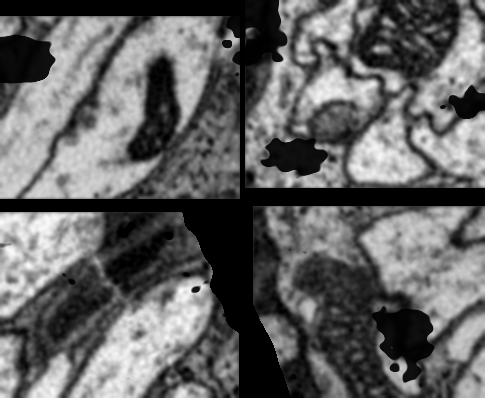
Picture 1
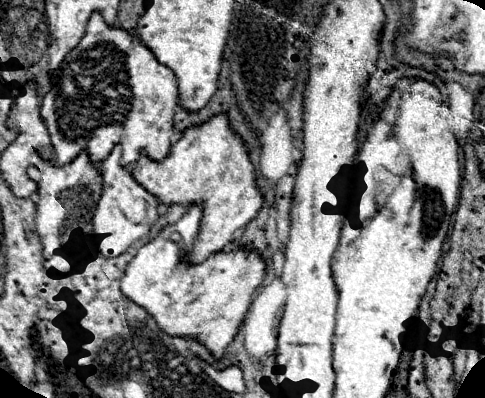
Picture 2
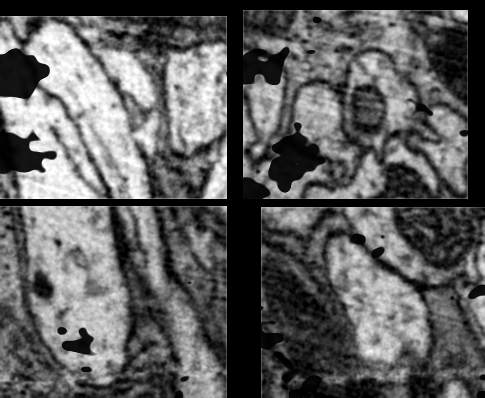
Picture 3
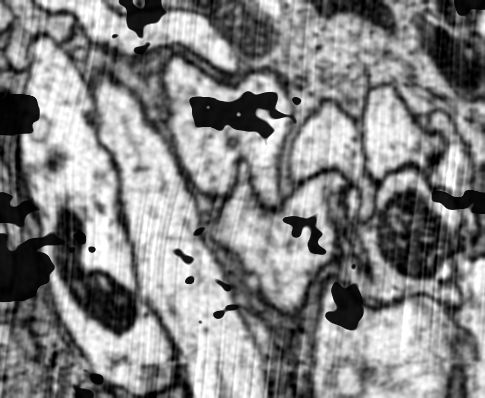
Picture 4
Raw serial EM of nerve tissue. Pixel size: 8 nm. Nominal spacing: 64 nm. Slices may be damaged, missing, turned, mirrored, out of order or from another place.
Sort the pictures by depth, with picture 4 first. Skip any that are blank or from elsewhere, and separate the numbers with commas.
4, 1, 2, 3

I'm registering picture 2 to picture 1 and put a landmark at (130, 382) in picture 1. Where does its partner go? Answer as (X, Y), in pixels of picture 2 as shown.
(346, 98)

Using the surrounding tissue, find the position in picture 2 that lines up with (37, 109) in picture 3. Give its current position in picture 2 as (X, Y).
(354, 371)

